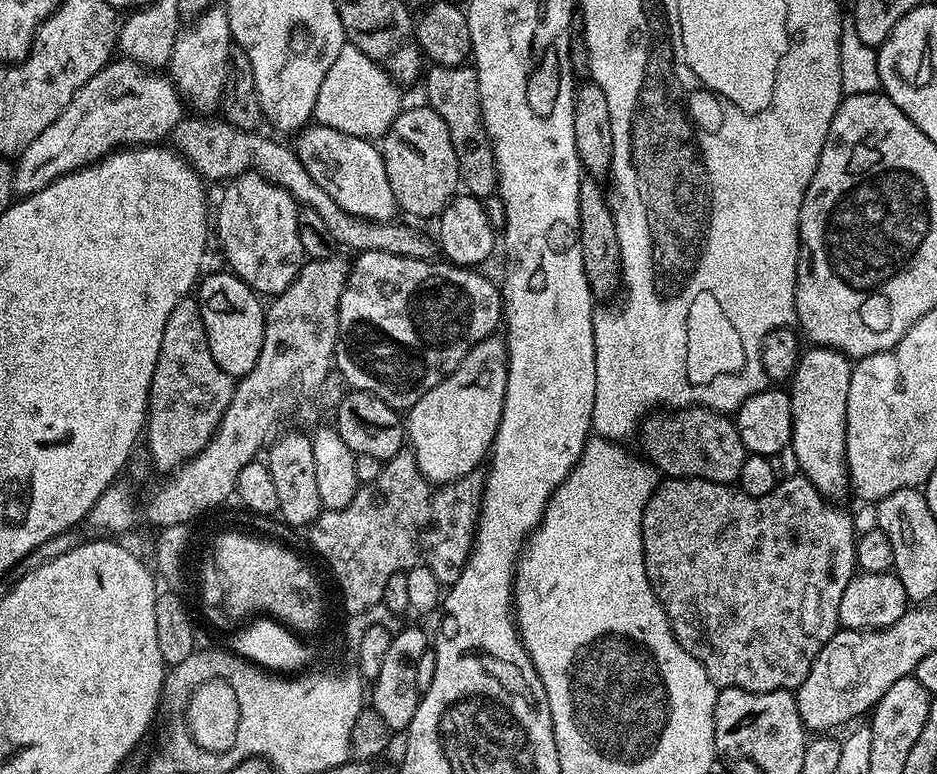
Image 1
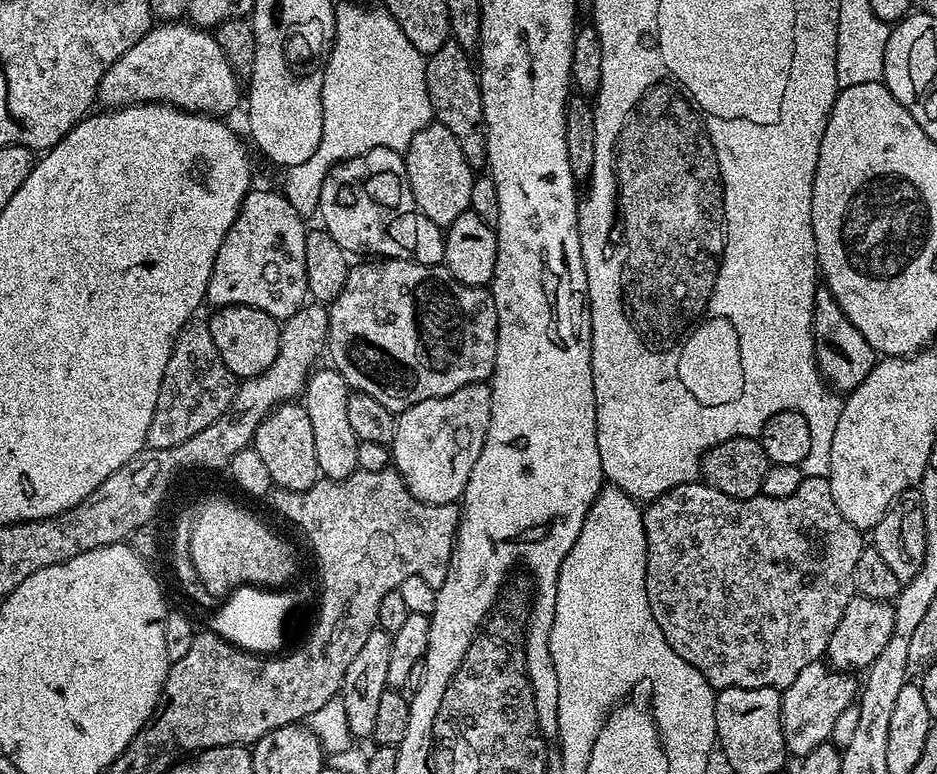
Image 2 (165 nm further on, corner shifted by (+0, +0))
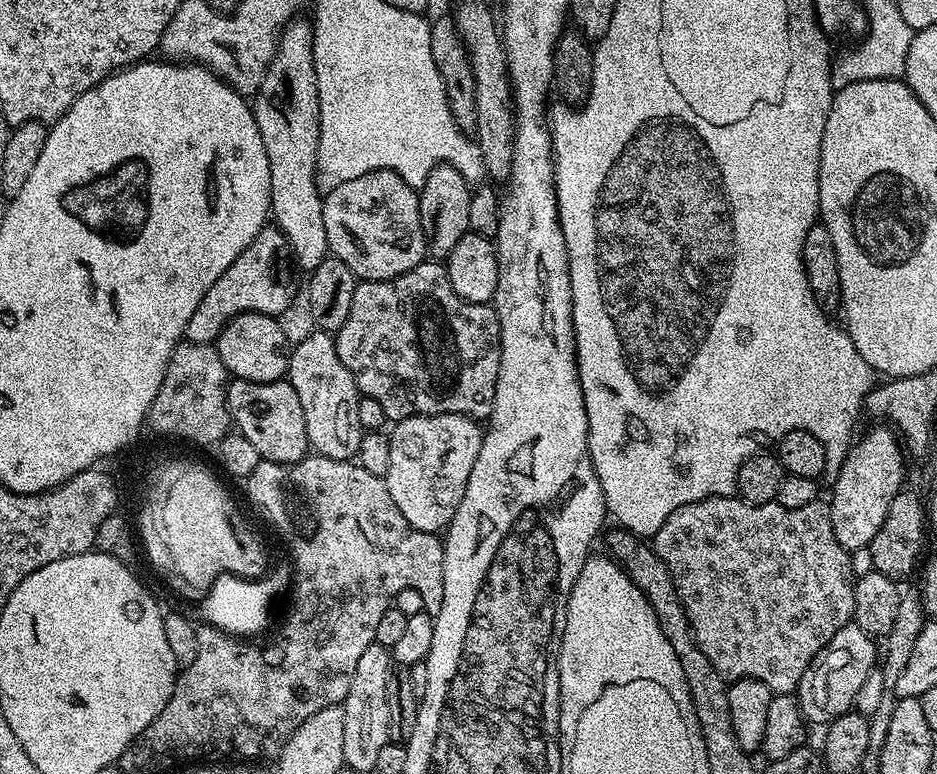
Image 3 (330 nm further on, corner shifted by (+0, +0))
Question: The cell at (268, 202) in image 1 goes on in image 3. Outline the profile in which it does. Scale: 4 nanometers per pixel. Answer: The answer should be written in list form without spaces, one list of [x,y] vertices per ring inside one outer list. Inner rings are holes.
[[[265,226],[230,262],[230,266],[222,273],[222,278],[206,290],[206,298],[198,302],[198,310],[194,310],[190,322],[186,322],[186,330],[183,339],[190,342],[202,342],[203,344],[215,344],[220,337],[220,332],[232,319],[243,312],[257,312],[267,316],[283,317],[283,312],[292,304],[292,276],[287,272],[290,268],[290,253],[288,243],[279,228]]]

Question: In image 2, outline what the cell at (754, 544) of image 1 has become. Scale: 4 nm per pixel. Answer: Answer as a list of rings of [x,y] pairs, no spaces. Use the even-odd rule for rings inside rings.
[[[824,474],[805,475],[802,486],[790,494],[790,498],[770,498],[755,496],[749,500],[735,500],[722,490],[714,490],[703,482],[693,482],[674,486],[657,500],[651,501],[643,509],[644,533],[646,534],[646,598],[650,602],[650,610],[654,614],[654,622],[658,622],[658,630],[666,638],[670,650],[678,654],[690,666],[694,666],[711,684],[713,689],[722,688],[778,688],[786,689],[806,666],[817,663],[827,653],[830,634],[834,634],[834,626],[842,619],[842,610],[856,595],[854,586],[854,570],[858,567],[858,554],[866,547],[861,529],[850,526],[842,514],[838,514],[838,506],[834,506],[834,494],[830,494],[830,482]]]

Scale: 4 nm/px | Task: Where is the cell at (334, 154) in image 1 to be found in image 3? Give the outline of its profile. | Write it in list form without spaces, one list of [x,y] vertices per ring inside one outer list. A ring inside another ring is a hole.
[[[374,170],[334,186],[324,196],[322,222],[326,222],[329,253],[346,262],[360,280],[389,280],[425,259],[417,189],[390,170]]]

